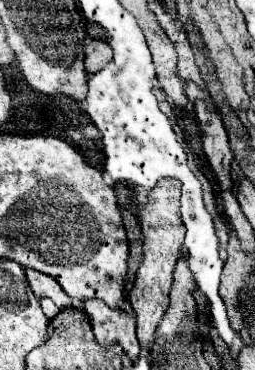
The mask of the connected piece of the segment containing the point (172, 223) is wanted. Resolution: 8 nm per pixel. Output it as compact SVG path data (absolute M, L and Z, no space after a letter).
M164 178L156 184L156 188L148 196L146 208L140 210L140 228L144 238L144 260L136 272L134 288L128 294L128 298L136 312L138 342L142 348L150 352L152 346L156 344L156 326L160 318L164 318L164 310L168 308L172 272L184 242L184 222L180 216L180 182L178 180Z

